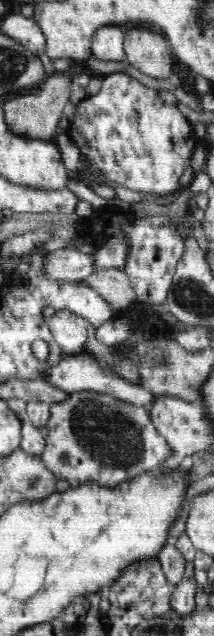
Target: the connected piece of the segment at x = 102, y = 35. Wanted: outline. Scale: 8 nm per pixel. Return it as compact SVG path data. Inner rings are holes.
M100 27L92 37L92 55L103 61L121 62L124 54L125 32L118 27Z

